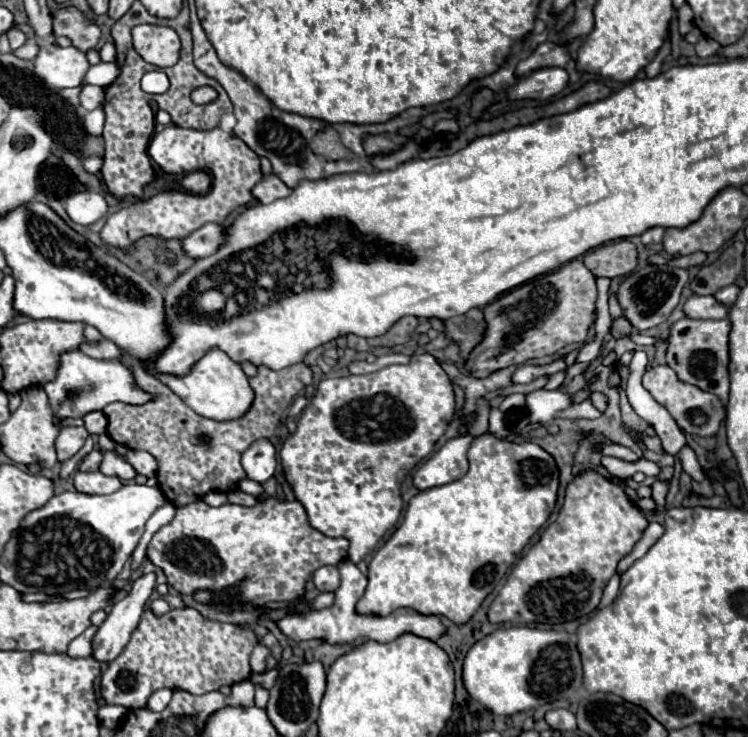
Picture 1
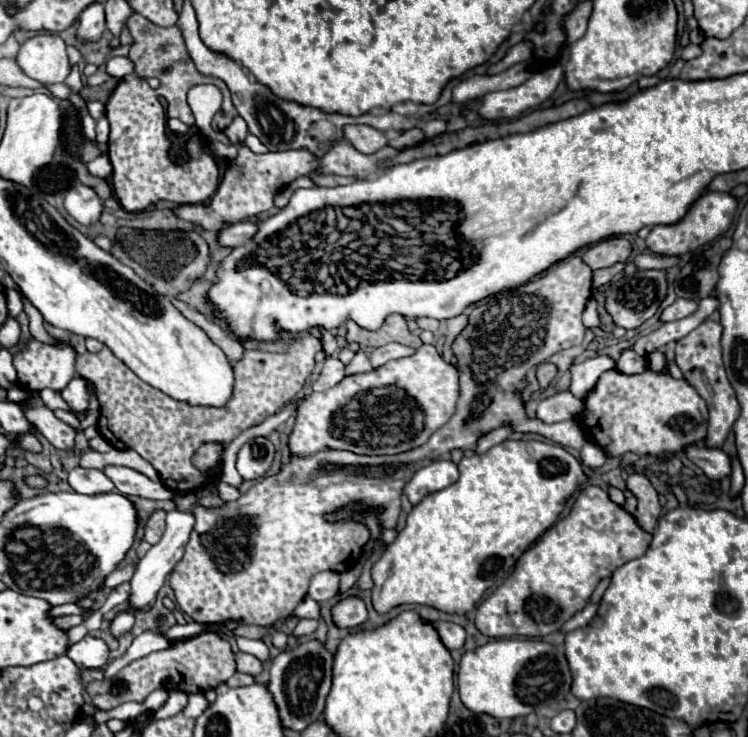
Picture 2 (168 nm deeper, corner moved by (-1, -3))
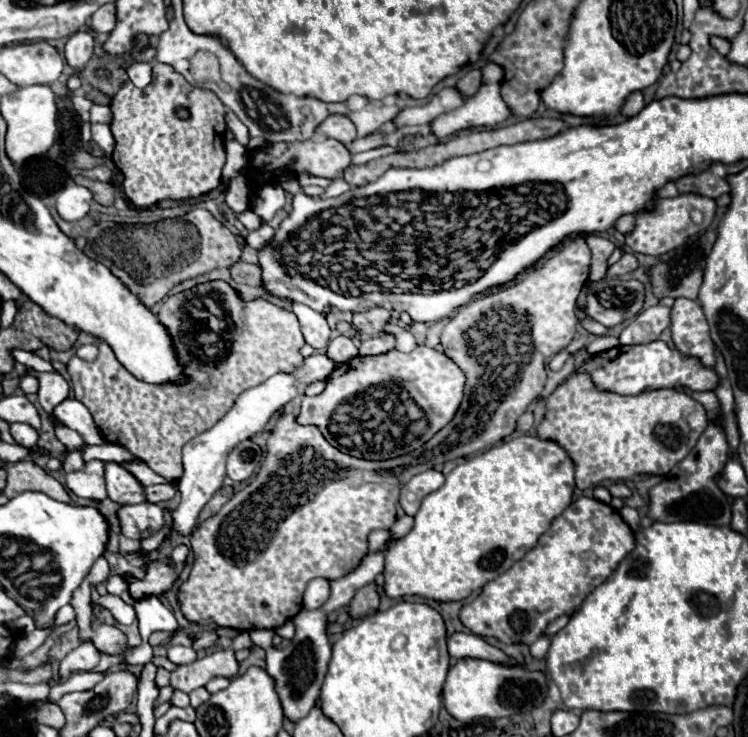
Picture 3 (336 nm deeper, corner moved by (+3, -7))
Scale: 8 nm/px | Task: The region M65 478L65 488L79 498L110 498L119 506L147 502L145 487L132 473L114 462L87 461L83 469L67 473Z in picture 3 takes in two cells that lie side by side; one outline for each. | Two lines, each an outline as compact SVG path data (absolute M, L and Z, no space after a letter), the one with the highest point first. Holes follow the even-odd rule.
M99 460L87 461L80 471L67 473L65 488L79 498L104 500L107 498L105 485L105 463Z
M105 464L105 485L107 498L119 506L136 505L147 502L145 487L128 470L119 464Z

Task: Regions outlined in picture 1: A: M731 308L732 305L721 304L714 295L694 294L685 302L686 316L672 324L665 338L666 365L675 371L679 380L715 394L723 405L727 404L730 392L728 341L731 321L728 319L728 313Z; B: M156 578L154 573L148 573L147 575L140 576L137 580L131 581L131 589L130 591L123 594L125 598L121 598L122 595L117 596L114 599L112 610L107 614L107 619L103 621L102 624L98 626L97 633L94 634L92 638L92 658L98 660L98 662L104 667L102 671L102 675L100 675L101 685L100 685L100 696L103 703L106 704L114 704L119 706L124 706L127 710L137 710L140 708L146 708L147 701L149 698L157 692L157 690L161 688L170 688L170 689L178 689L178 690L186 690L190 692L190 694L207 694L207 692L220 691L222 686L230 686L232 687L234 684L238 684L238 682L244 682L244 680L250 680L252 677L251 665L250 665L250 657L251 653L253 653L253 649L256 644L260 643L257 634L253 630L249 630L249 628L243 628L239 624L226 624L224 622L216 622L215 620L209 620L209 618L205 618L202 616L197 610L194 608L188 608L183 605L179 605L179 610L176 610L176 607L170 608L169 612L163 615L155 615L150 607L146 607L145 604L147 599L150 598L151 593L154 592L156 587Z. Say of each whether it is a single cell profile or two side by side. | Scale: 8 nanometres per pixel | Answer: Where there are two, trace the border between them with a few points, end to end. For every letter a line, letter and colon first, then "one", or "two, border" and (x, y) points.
A: two, border (686, 315), (696, 318), (727, 318)
B: two, border (146, 607), (142, 611), (138, 624), (122, 652), (104, 667)

